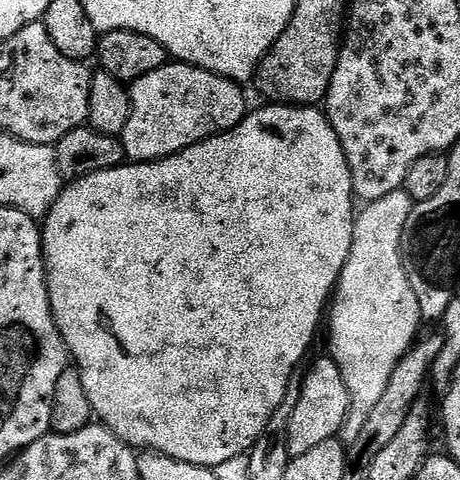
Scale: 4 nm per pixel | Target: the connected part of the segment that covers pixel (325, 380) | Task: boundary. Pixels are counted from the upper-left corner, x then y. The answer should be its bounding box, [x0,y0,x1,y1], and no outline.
[287,355,349,457]

